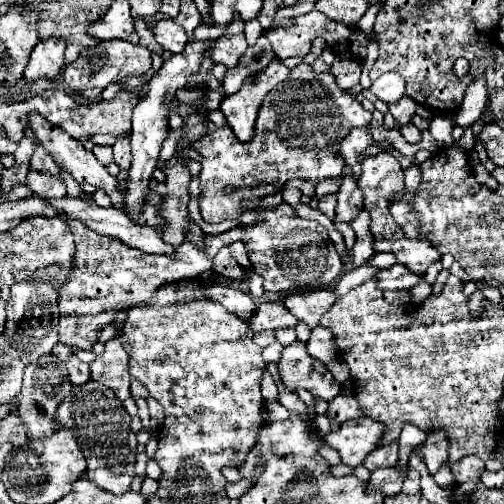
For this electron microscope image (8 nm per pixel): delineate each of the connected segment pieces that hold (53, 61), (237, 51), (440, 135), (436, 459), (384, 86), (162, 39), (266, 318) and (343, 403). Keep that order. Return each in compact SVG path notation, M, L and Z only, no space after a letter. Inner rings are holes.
M62 39L40 41L30 55L28 67L24 71L24 81L32 83L38 79L56 79L64 67L64 47L66 43Z
M220 37L212 47L212 59L226 67L234 67L246 47L248 45L244 37Z
M434 117L428 131L430 131L432 137L438 141L440 147L448 147L448 145L454 143L454 139L452 139L452 135L450 135L450 133L452 133L452 127L454 127L452 119L448 119L448 117Z
M444 431L428 433L426 441L422 443L420 455L422 455L424 463L428 465L430 475L434 475L448 461L448 439L446 439Z
M384 73L370 87L370 91L378 99L382 99L384 103L396 103L396 101L400 101L406 95L404 89L406 89L404 77L398 75L398 73Z
M162 19L154 25L152 29L154 33L154 39L156 43L164 49L164 51L170 51L172 55L184 51L184 45L188 41L184 29L180 25L176 25L172 19Z
M260 303L256 309L256 319L252 319L252 331L264 329L282 329L282 327L296 327L300 321L282 305L282 303Z
M338 395L336 399L332 399L332 403L328 403L328 417L344 423L348 419L356 419L362 417L362 409L358 407L358 401L354 395Z

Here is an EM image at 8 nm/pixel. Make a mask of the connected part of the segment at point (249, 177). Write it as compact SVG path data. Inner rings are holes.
M296 65L290 69L290 83L284 89L272 89L262 107L256 121L256 133L252 141L240 143L234 131L226 127L216 127L214 123L206 123L208 135L200 139L194 149L204 157L202 159L202 173L200 173L200 213L202 219L208 223L220 223L224 219L238 219L244 209L240 207L242 199L260 199L266 195L278 193L286 181L290 179L304 179L304 181L324 181L324 179L338 179L344 169L344 159L340 157L338 149L344 135L350 133L354 127L366 127L372 115L346 91L340 89L334 81L332 73L314 73L310 65ZM226 185L234 185L236 191L232 195L224 193Z

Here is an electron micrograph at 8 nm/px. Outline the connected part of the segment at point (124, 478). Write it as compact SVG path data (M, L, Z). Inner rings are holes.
M94 381L84 387L74 387L68 399L64 399L58 411L58 423L68 425L76 431L76 439L84 449L84 457L88 461L88 477L100 489L122 495L128 493L134 481L134 463L136 463L136 435L130 429L130 415L122 407L122 401L104 385Z

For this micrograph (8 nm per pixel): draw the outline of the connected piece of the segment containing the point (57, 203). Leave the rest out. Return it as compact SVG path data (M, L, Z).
M62 197L62 199L54 199L50 201L50 205L58 211L58 213L64 213L68 219L74 219L74 221L82 221L88 229L100 233L100 235L112 235L114 239L120 239L122 243L128 243L130 247L136 247L140 251L148 251L148 253L158 253L158 255L170 255L174 251L174 247L168 247L162 239L160 239L160 231L156 231L154 227L148 227L148 225L136 225L132 223L124 211L116 209L116 207L108 207L108 209L102 209L98 207L94 201L84 201L84 199L70 199L70 197Z

